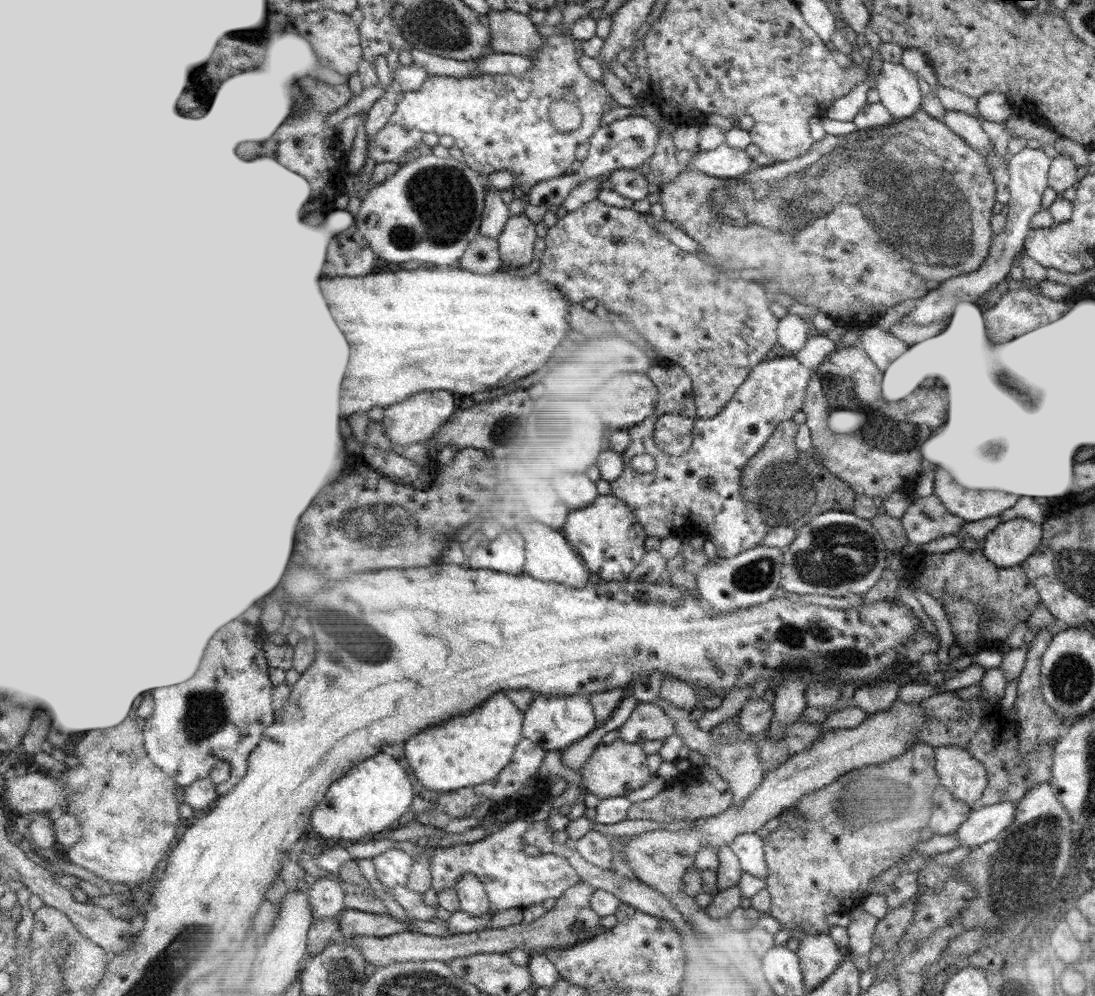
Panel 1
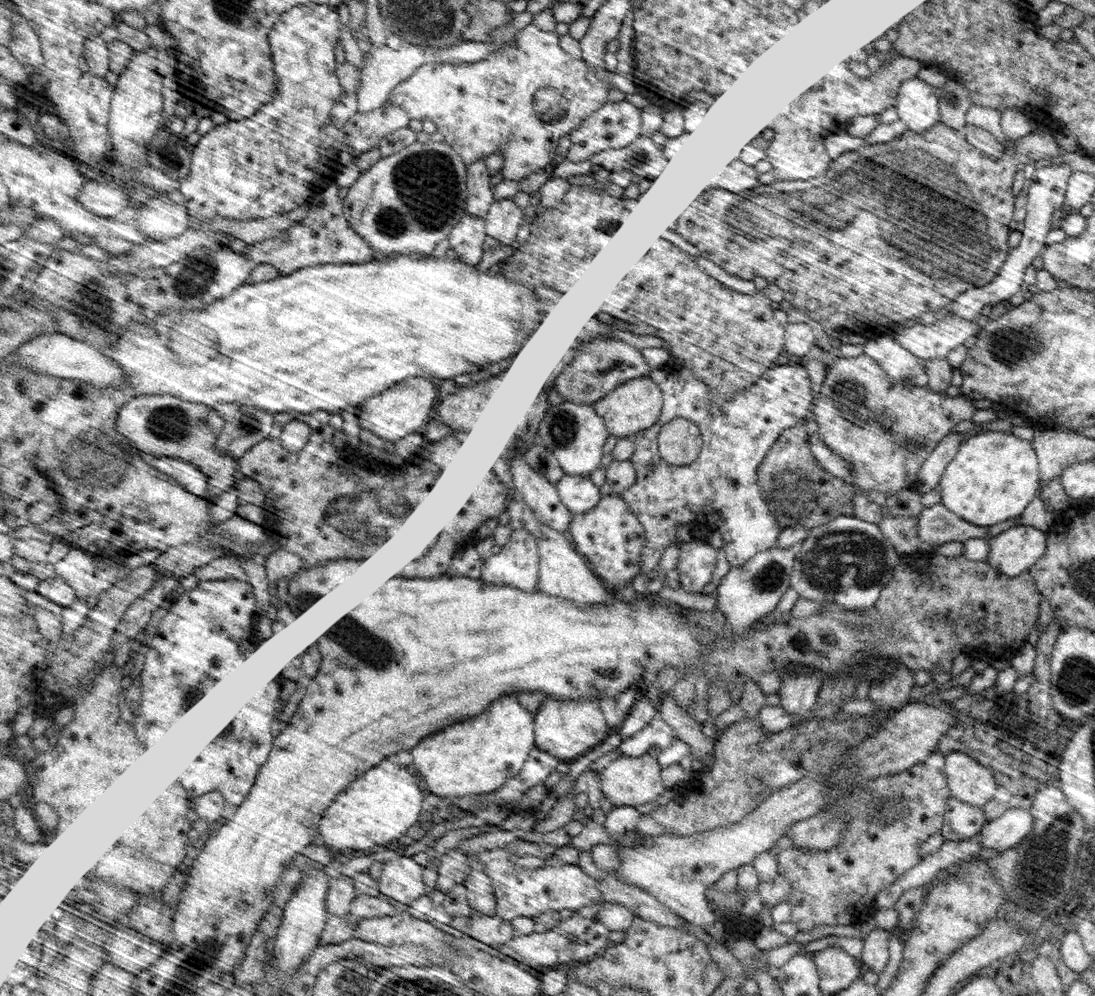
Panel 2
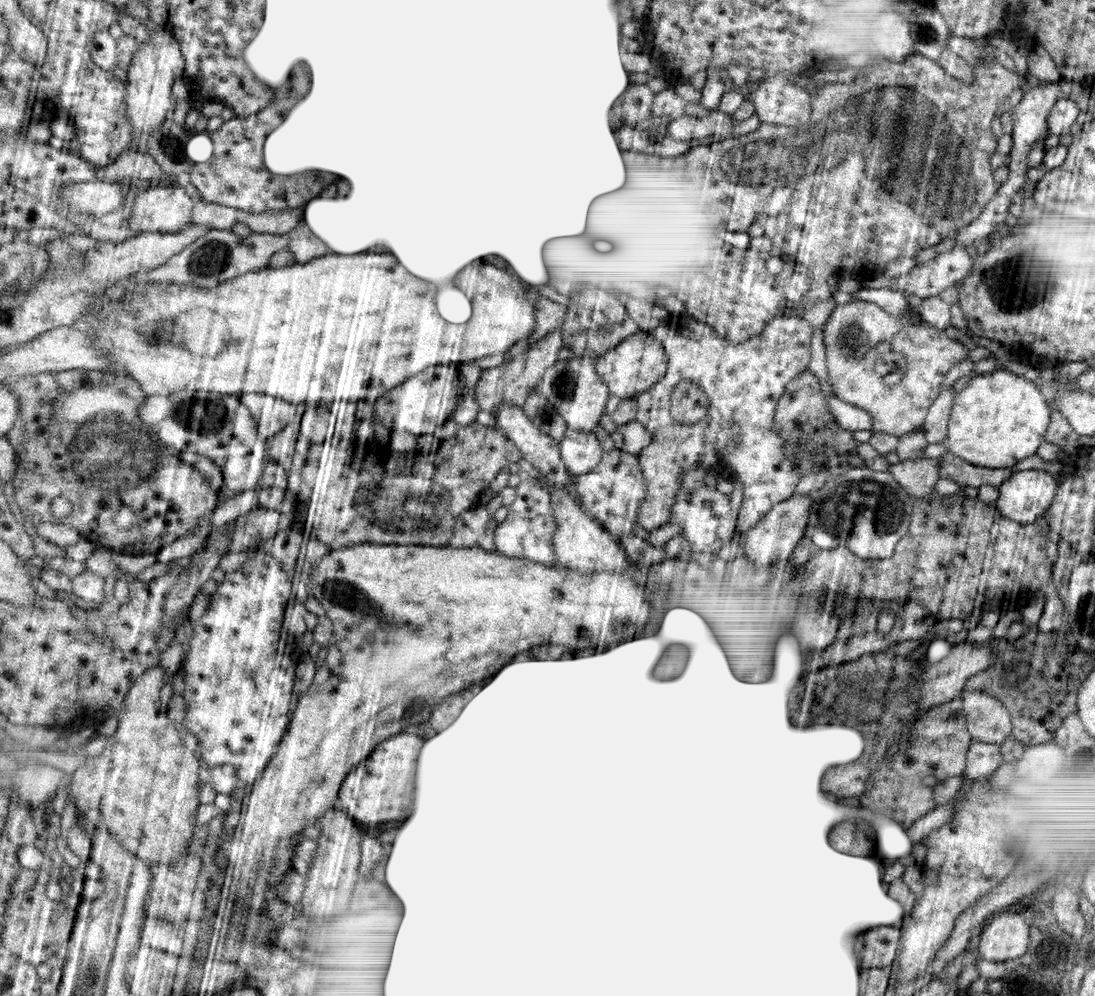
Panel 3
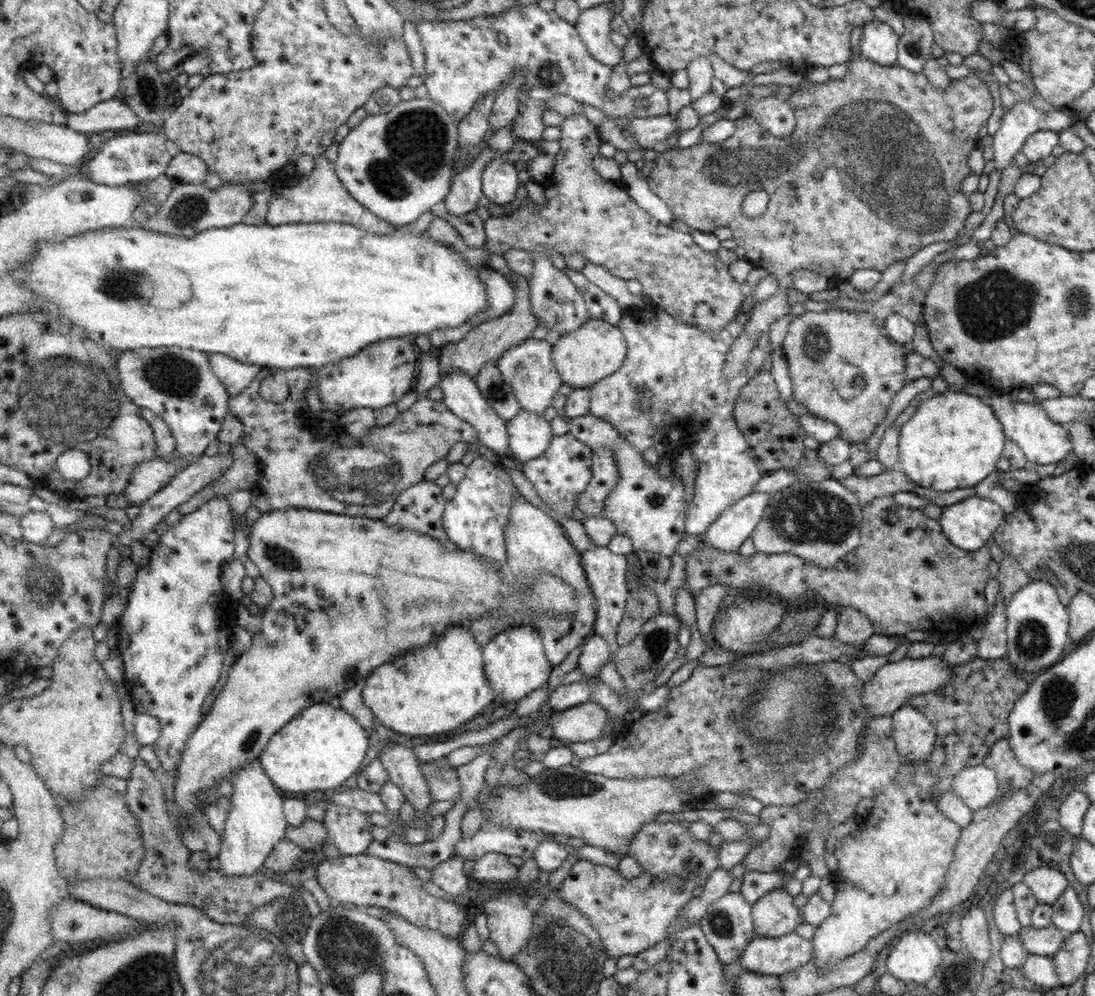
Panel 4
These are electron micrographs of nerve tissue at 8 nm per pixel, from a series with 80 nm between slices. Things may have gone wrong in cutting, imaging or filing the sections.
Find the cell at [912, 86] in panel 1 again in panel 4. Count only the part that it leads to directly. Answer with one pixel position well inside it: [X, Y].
[878, 42]

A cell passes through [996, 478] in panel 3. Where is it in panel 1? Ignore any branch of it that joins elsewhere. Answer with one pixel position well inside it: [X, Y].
[926, 520]

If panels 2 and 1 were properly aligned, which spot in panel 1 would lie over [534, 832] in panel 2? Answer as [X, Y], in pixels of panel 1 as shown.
[523, 822]

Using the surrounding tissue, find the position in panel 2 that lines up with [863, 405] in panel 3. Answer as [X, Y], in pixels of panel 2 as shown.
[856, 455]

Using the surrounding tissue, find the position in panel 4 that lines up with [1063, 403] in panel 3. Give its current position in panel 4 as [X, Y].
[1019, 430]

